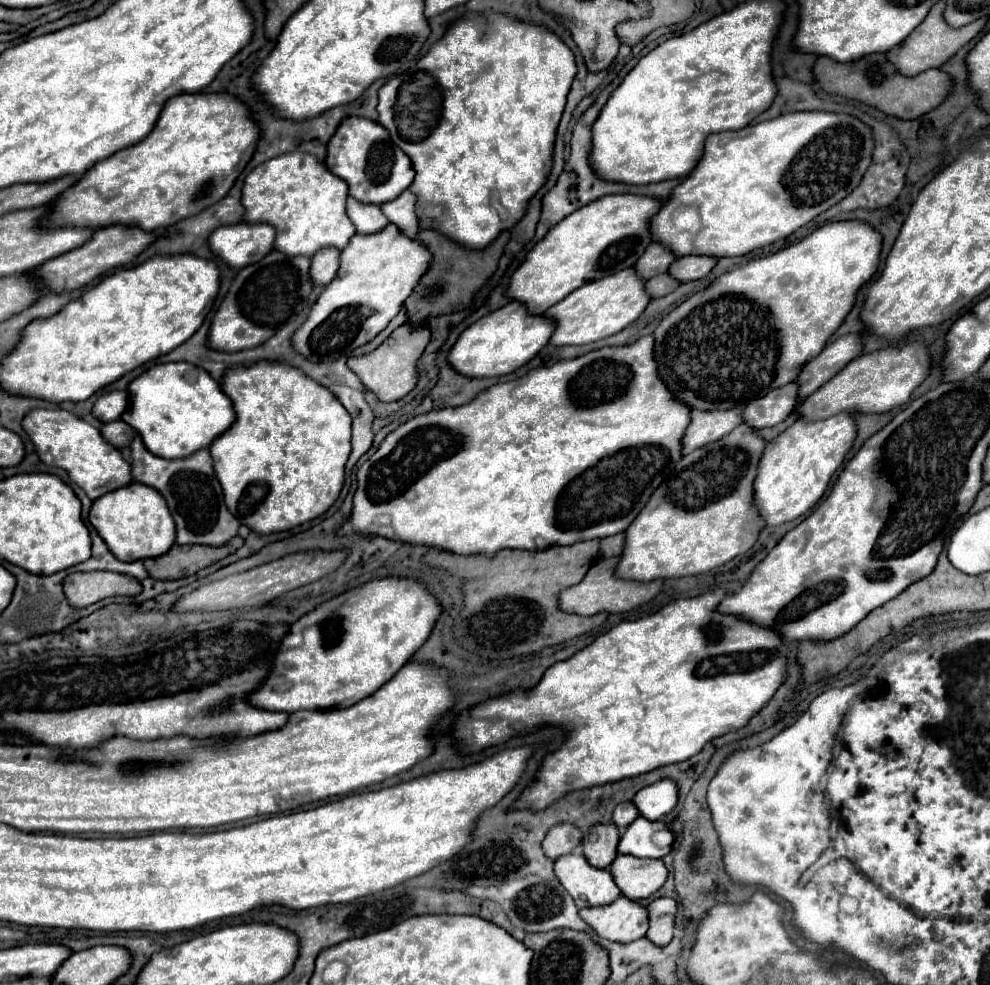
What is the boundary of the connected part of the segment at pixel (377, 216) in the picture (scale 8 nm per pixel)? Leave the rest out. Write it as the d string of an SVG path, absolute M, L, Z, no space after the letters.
M348 197L348 205L346 205L346 215L350 217L350 221L356 227L356 233L360 235L372 235L382 231L388 221L386 217L382 217L380 207L376 205L362 205L360 201L354 201L352 197Z

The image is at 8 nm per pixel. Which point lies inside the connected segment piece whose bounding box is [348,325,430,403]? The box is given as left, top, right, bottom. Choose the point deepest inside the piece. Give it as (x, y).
(390, 372)

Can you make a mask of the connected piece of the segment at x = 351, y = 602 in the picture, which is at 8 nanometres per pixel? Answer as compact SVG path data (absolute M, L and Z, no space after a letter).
M382 577L352 587L292 623L286 641L274 659L270 677L250 695L250 703L268 711L294 713L298 709L334 709L350 707L388 683L412 655L428 641L438 617L442 615L440 601L418 581L402 577Z

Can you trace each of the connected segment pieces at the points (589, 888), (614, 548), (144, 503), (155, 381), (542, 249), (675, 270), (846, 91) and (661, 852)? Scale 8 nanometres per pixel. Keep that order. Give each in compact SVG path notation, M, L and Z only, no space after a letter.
M570 853L554 861L554 873L572 895L578 909L608 905L618 899L620 889L608 869L594 869L582 853Z
M618 533L618 535L612 535L612 537L606 537L600 541L600 557L616 557L622 553L624 549L624 541L626 541L626 535L624 533Z
M130 483L94 501L90 509L90 523L120 561L160 557L176 541L174 519L166 509L164 497L156 489L140 483Z
M160 363L150 367L128 385L128 399L130 399L130 409L126 409L122 419L138 431L150 453L164 459L190 457L198 449L210 447L214 439L218 439L224 431L230 429L236 417L232 409L232 401L226 397L220 383L216 383L204 369L192 363Z
M606 195L560 221L548 235L534 245L524 263L510 277L506 295L522 301L530 313L544 313L586 281L606 277L610 273L632 267L652 243L650 221L658 213L662 201L646 195Z
M686 255L686 257L678 257L678 259L670 265L668 271L670 271L670 275L676 277L678 281L686 283L686 281L694 281L694 279L706 277L716 263L718 263L718 257Z
M872 53L852 63L838 63L830 57L818 57L814 65L814 77L822 85L826 93L844 95L856 101L864 101L888 115L896 115L900 119L916 119L932 109L936 109L952 89L952 77L942 69L928 69L922 75L906 77L898 73L894 63L888 61L884 53Z
M642 815L626 827L626 831L620 837L618 843L618 853L624 855L634 855L634 857L648 857L648 859L660 859L664 857L670 849L658 849L652 843L652 833L666 829L668 825L664 821L648 821Z

